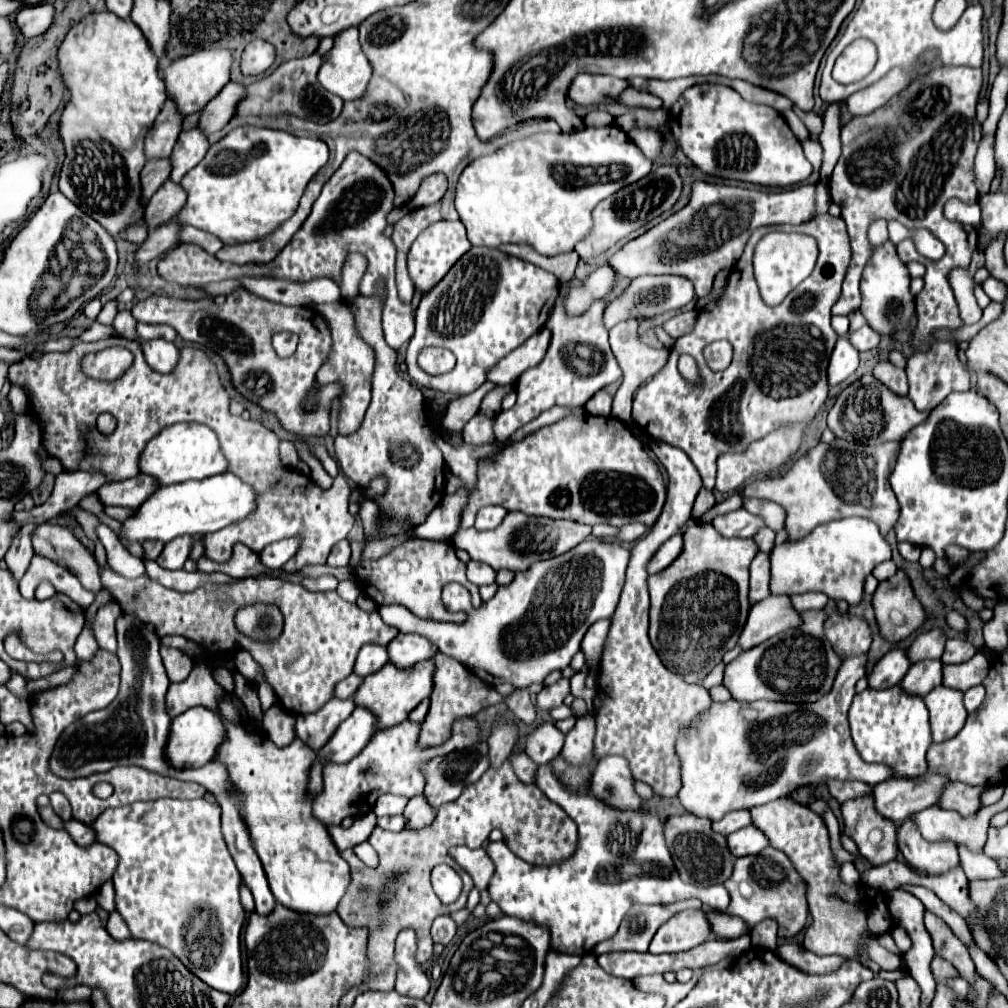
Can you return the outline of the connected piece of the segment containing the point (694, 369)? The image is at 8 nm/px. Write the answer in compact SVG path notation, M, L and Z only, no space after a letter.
M682 355L682 357L680 357L678 369L680 369L682 377L684 377L688 383L700 383L700 371L698 371L698 365L696 365L696 361L694 361L690 355Z

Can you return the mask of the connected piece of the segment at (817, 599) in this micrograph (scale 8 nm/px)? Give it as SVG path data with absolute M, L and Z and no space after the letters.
M802 593L802 595L790 595L792 607L796 607L796 611L806 611L806 609L824 609L826 605L826 595L824 593Z

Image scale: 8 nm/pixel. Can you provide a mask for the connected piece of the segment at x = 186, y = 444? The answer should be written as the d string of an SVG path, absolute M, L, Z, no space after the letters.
M176 423L160 431L140 455L140 471L158 479L158 483L174 485L188 479L206 479L228 469L228 461L220 451L220 441L216 431L200 423Z

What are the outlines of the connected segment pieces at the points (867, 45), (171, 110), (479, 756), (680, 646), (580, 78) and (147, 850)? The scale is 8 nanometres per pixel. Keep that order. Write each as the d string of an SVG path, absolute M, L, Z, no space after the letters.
M858 39L850 43L836 59L832 77L838 83L854 83L864 79L876 65L876 47L872 41Z
M166 99L160 115L156 117L152 131L146 135L146 157L148 159L172 155L172 147L176 145L176 139L182 131L182 121L184 121L184 115L180 115L176 101Z
M478 741L476 745L454 753L452 757L436 757L424 765L426 773L426 797L434 807L458 799L468 783L476 783L482 773L490 767L488 743Z
M690 523L690 525L686 527L686 531L684 531L682 537L684 537L684 549L682 549L682 553L672 561L672 565L668 565L664 571L660 571L660 573L648 577L648 591L650 591L650 643L652 643L652 647L656 649L656 653L660 655L662 663L664 663L670 671L682 675L684 681L688 681L688 683L700 683L700 681L722 661L724 653L730 651L730 649L736 645L738 635L742 633L742 627L744 627L746 617L748 617L748 611L750 611L748 593L746 593L746 589L748 589L748 577L750 577L748 567L750 567L750 561L752 561L752 559L756 557L756 553L758 553L758 545L754 543L754 539L728 539L728 537L722 537L710 523Z
M580 73L568 87L568 97L578 105L606 105L610 97L616 97L628 83L610 75Z
M158 799L148 803L132 803L118 809L106 809L92 823L92 827L96 831L98 843L112 847L120 857L112 878L116 887L116 911L124 917L132 937L158 943L174 951L174 955L210 987L228 995L238 993L244 985L240 931L246 921L246 911L238 895L242 877L234 865L220 829L220 807L206 799Z

